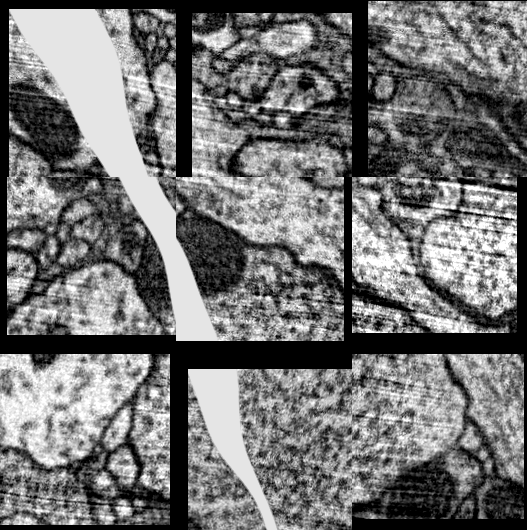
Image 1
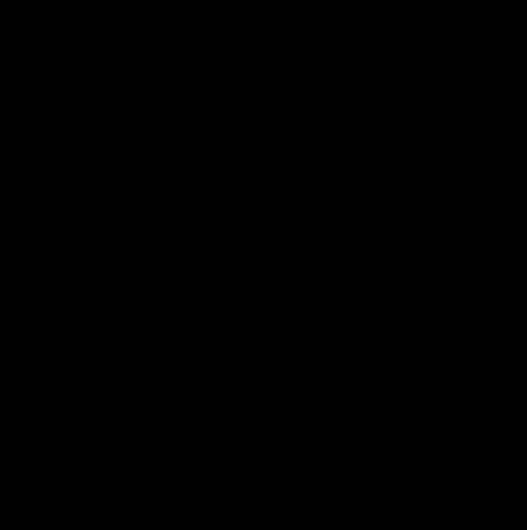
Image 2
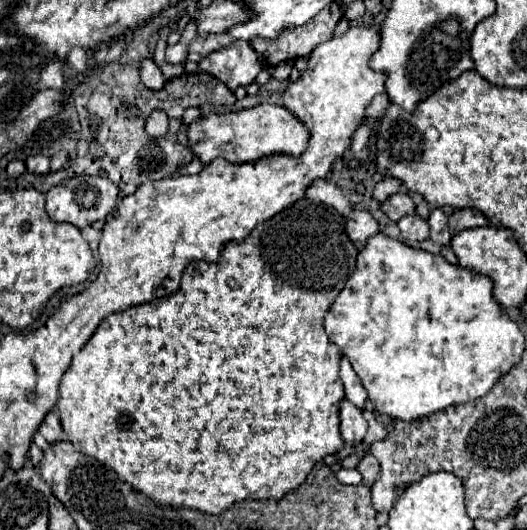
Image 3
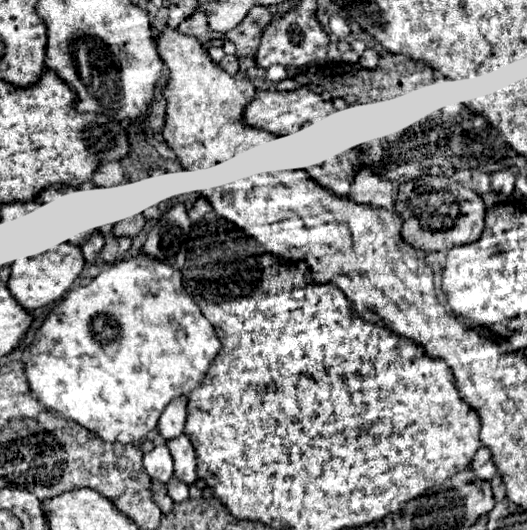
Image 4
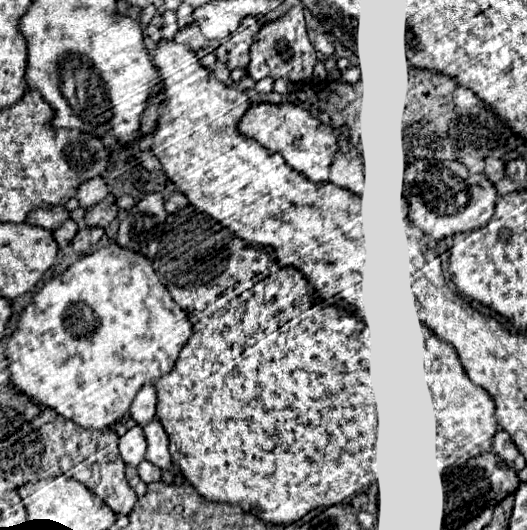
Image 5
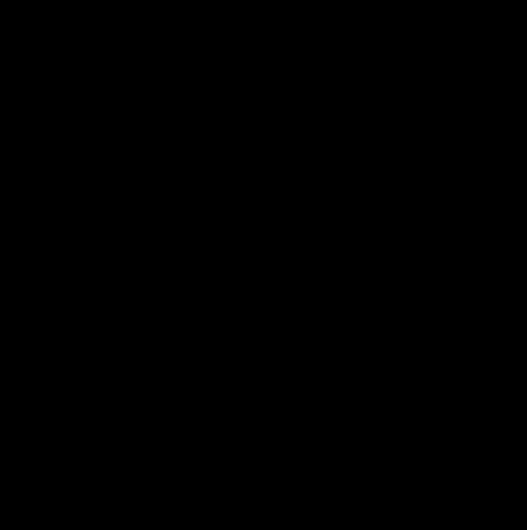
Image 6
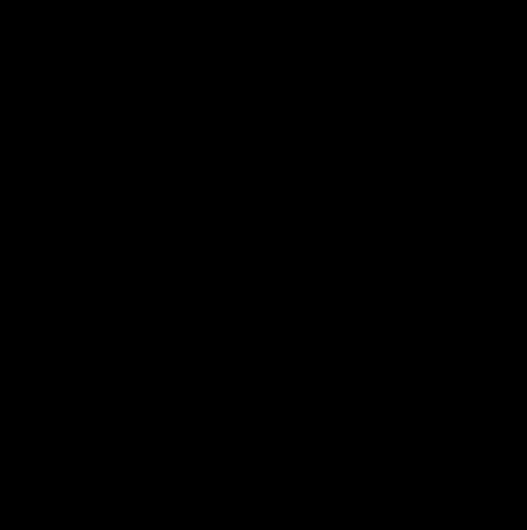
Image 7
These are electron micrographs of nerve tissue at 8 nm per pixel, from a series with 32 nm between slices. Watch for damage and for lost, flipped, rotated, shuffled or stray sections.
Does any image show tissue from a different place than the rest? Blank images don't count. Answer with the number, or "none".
none

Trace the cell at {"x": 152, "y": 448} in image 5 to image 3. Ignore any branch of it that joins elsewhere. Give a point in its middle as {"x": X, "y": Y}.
{"x": 354, "y": 427}

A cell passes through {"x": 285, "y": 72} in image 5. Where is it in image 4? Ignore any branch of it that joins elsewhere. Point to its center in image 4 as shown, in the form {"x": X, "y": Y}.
{"x": 295, "y": 39}

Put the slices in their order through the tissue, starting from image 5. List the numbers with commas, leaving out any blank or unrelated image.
5, 4, 1, 3

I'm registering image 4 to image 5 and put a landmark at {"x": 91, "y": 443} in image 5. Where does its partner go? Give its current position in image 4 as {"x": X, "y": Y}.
{"x": 114, "y": 457}

